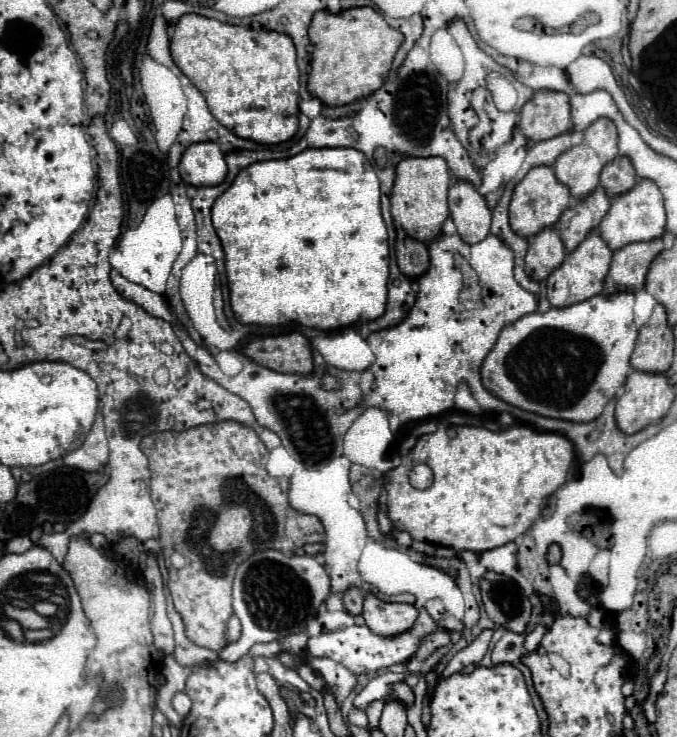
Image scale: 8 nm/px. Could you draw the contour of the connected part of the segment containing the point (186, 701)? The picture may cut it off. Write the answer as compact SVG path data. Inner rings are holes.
M176 693L176 697L174 697L174 709L178 711L180 717L188 715L190 705L192 705L192 701L190 701L190 697L186 693Z

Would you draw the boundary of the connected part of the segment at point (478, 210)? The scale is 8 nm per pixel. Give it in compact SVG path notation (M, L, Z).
M454 181L448 191L450 217L458 229L458 235L466 243L478 243L490 233L492 213L486 207L484 197L468 181Z

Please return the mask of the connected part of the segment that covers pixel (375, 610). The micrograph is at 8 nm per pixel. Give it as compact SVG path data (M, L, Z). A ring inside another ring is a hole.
M372 593L364 599L364 613L366 625L372 633L380 637L396 637L416 623L418 609L414 605L400 605L400 603L386 603L374 597Z

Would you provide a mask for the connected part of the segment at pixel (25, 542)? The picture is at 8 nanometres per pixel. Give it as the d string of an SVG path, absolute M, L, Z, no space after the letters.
M16 536L5 543L5 553L24 553L31 548L33 542L29 536Z

